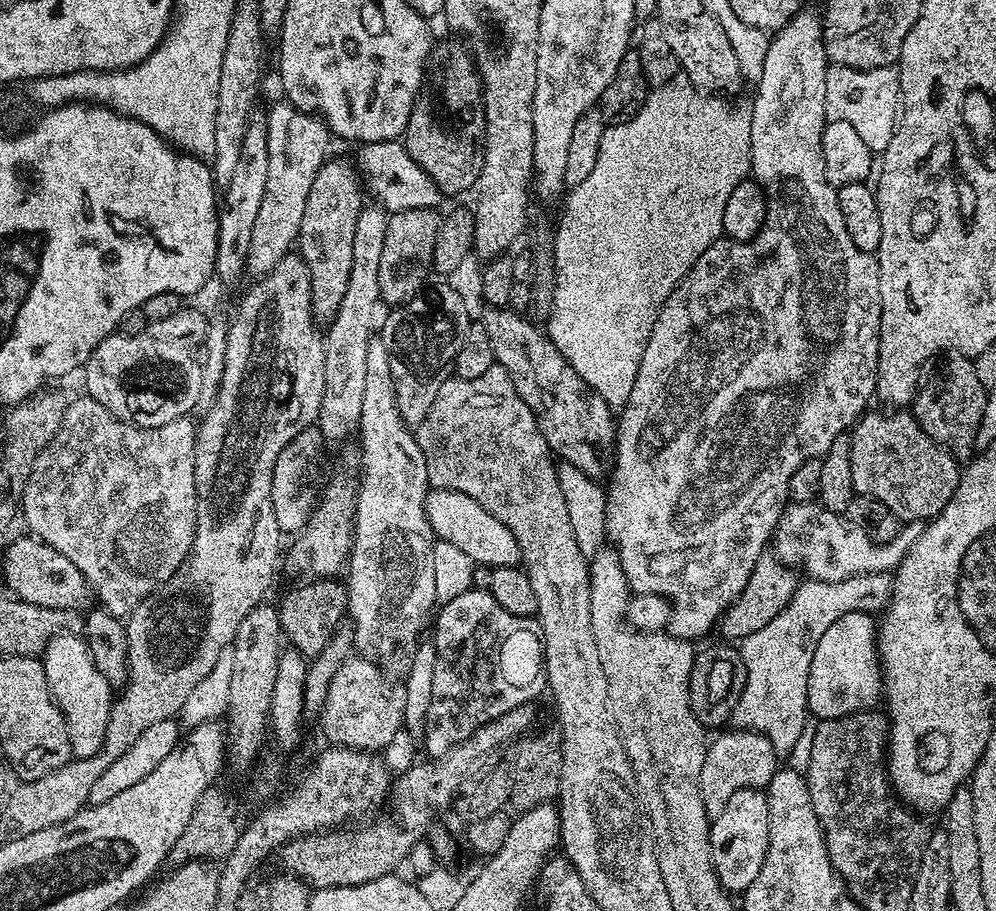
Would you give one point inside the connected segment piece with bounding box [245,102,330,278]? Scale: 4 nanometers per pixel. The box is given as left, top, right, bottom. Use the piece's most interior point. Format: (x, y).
(297, 142)

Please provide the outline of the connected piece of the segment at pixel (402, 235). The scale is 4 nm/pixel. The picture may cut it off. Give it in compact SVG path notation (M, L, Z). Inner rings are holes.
M423 208L422 210L402 210L387 215L378 267L378 290L380 300L384 304L388 303L388 306L404 304L425 287L424 264L426 268L426 261L431 257L442 219L441 213L438 213L439 211Z

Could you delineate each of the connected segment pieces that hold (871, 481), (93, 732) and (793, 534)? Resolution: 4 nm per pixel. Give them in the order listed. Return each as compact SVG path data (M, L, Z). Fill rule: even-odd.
M868 410L856 421L850 432L850 474L852 491L857 496L869 496L882 506L890 506L902 522L927 522L933 520L950 502L954 487L954 461L952 455L939 448L922 430L911 411L872 412Z
M63 632L50 638L42 659L46 670L46 682L50 686L54 702L60 707L66 730L70 734L73 757L80 760L98 754L106 738L114 689L106 682L98 666L94 666L94 658L90 658L90 650L83 635L75 636Z
M817 501L789 503L773 532L775 555L792 568L802 566L809 579L838 581L856 576L856 537L848 532L847 521Z

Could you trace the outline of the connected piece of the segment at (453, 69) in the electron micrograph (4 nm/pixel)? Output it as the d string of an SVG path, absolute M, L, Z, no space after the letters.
M444 40L441 44L439 41L428 55L424 87L416 98L416 105L412 107L410 122L402 137L403 146L410 158L414 158L414 162L426 170L428 177L445 197L456 196L459 192L471 193L475 189L476 179L482 170L486 134L484 83L480 81L480 70L467 43L456 40Z

